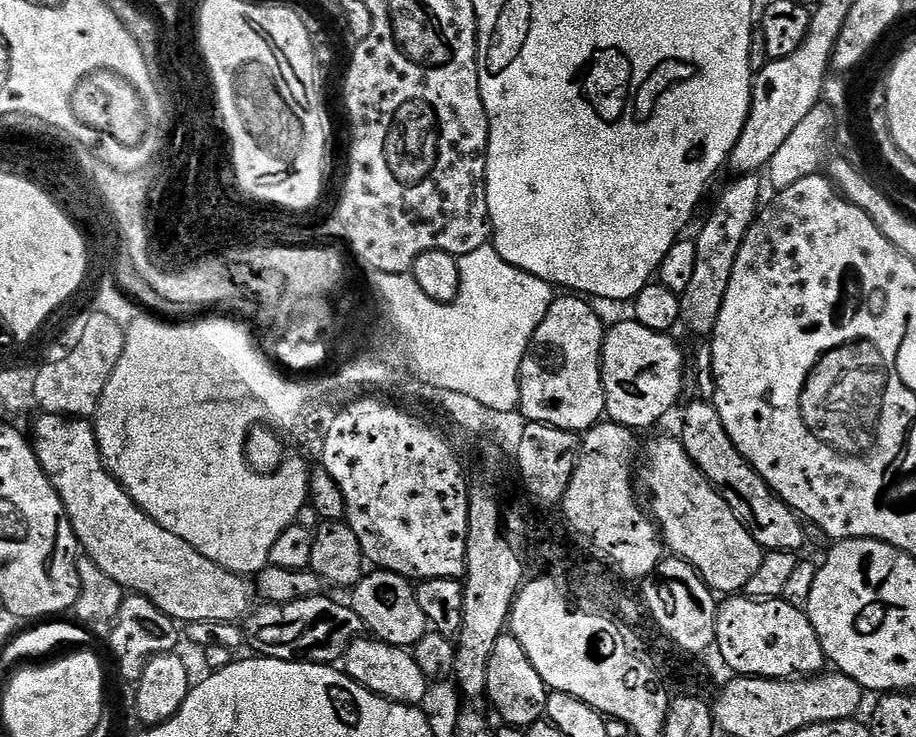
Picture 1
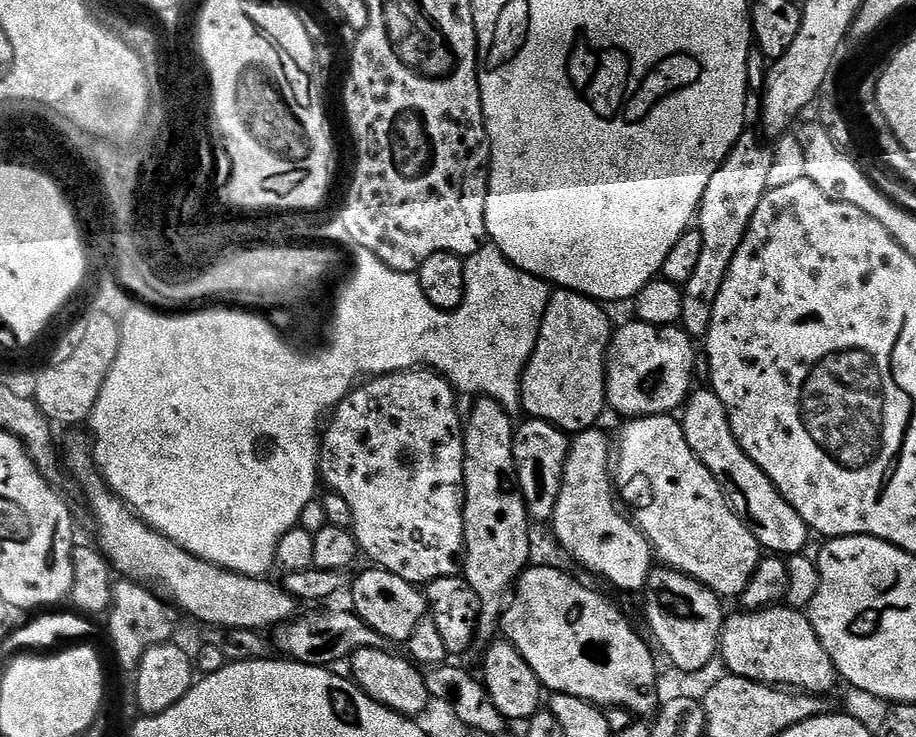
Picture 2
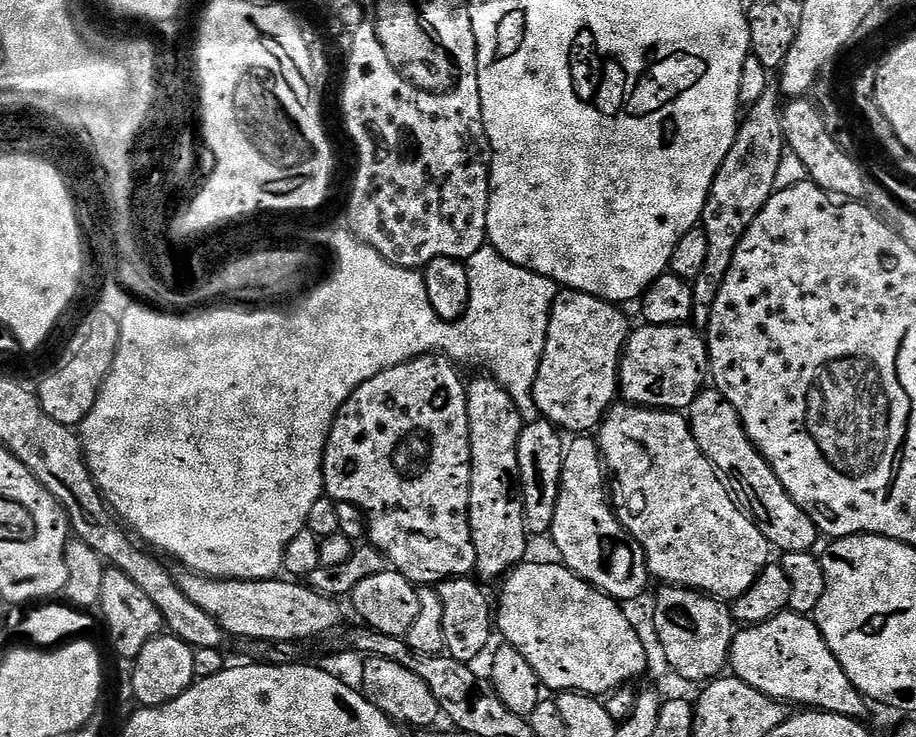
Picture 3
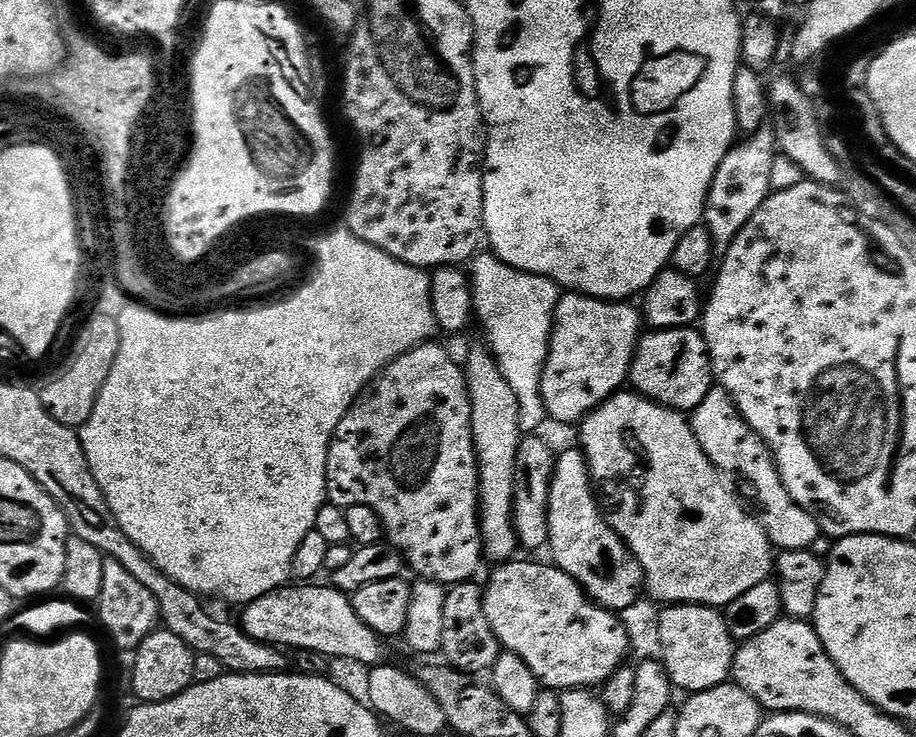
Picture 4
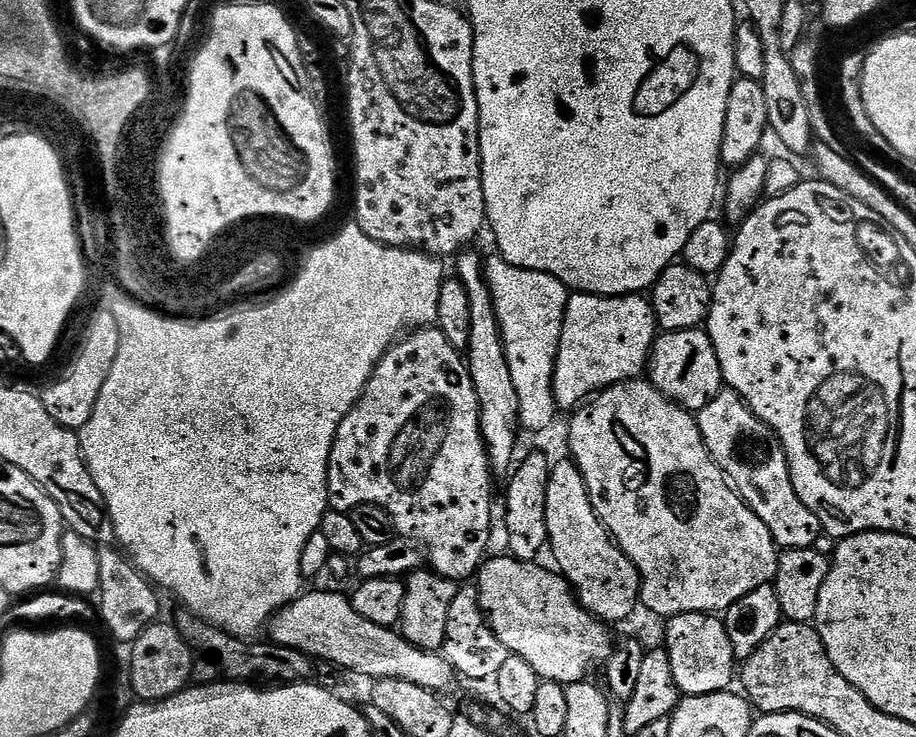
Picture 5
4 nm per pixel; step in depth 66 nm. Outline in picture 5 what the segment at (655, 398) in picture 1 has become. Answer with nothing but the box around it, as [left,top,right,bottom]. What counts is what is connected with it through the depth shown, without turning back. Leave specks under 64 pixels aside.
[646,328,725,414]

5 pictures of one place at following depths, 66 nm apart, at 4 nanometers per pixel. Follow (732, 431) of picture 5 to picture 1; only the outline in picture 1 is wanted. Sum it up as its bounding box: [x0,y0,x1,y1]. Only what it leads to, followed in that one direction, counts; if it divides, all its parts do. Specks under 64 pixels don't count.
[678,400,805,553]

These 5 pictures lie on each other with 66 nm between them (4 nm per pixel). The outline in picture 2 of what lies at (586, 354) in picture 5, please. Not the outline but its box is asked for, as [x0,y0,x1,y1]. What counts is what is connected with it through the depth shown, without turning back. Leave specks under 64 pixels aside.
[520,290,614,434]

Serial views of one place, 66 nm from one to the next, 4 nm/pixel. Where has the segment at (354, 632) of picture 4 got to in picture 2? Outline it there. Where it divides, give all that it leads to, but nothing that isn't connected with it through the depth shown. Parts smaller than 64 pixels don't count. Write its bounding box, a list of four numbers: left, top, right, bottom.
[66,451,297,630]

